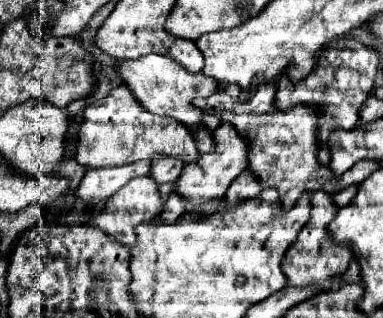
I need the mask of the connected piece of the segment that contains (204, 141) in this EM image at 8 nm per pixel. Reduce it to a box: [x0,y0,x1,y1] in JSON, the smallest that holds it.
[195,127,213,153]

